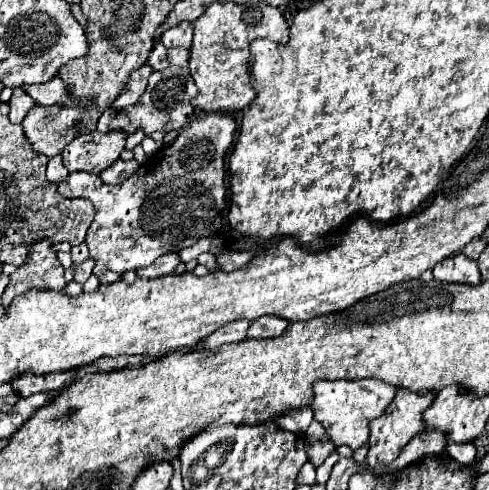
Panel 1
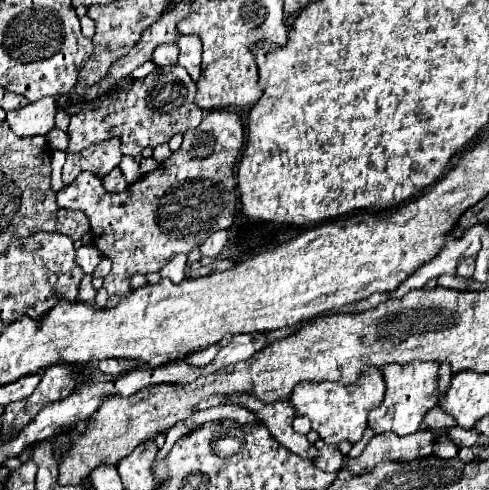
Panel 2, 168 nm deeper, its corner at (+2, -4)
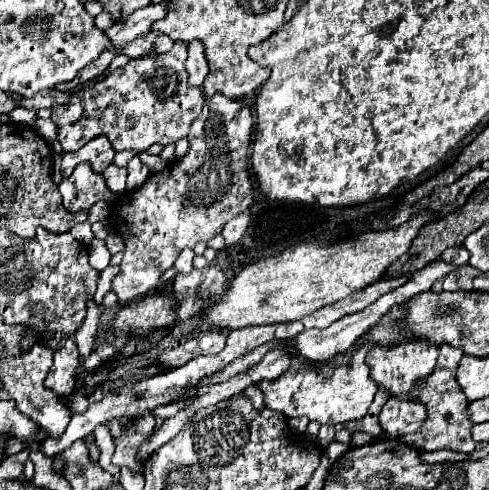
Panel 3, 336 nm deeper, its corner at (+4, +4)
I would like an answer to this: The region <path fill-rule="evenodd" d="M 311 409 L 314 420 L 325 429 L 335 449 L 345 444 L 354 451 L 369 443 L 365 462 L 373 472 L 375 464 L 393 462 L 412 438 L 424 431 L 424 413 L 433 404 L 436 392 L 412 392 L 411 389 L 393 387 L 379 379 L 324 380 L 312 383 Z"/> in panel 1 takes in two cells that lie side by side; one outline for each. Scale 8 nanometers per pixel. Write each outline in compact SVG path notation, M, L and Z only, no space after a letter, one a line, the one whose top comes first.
M379 379L364 380L324 380L312 383L313 400L311 409L314 420L325 429L325 438L330 439L335 449L345 444L354 451L368 442L369 424L373 418L381 416L393 398L396 387Z
M396 387L395 398L387 406L381 416L370 420L369 424L369 451L365 462L368 471L373 472L375 464L381 462L385 465L393 462L403 447L409 443L412 438L420 435L424 431L424 413L430 408L436 397L436 392L412 392L411 389Z

